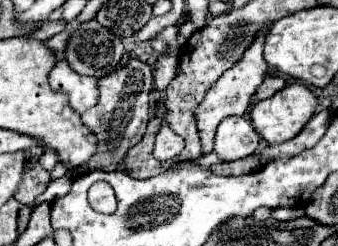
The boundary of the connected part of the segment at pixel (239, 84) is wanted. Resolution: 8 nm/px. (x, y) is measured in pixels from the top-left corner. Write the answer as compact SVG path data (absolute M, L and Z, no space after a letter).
M263 26L263 30L259 30L259 34L255 36L255 42L251 42L251 46L243 52L243 58L239 58L239 62L235 62L235 66L225 70L225 74L207 92L205 100L197 106L195 118L197 118L197 128L201 132L201 142L203 142L203 152L205 154L209 154L213 150L213 138L215 138L217 124L223 118L227 118L227 116L245 114L249 104L251 104L251 96L261 86L261 82L265 80L265 76L267 76L267 62L263 60L261 54L263 54L263 42L265 42L267 32L269 32L269 26Z

